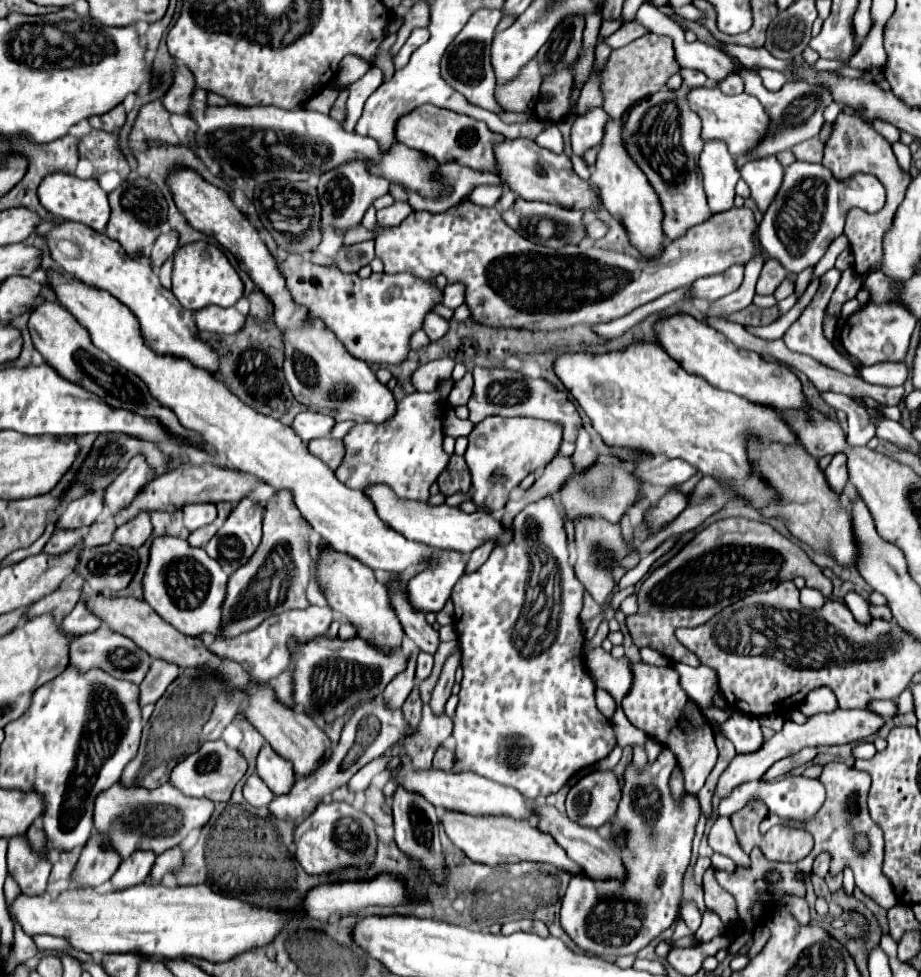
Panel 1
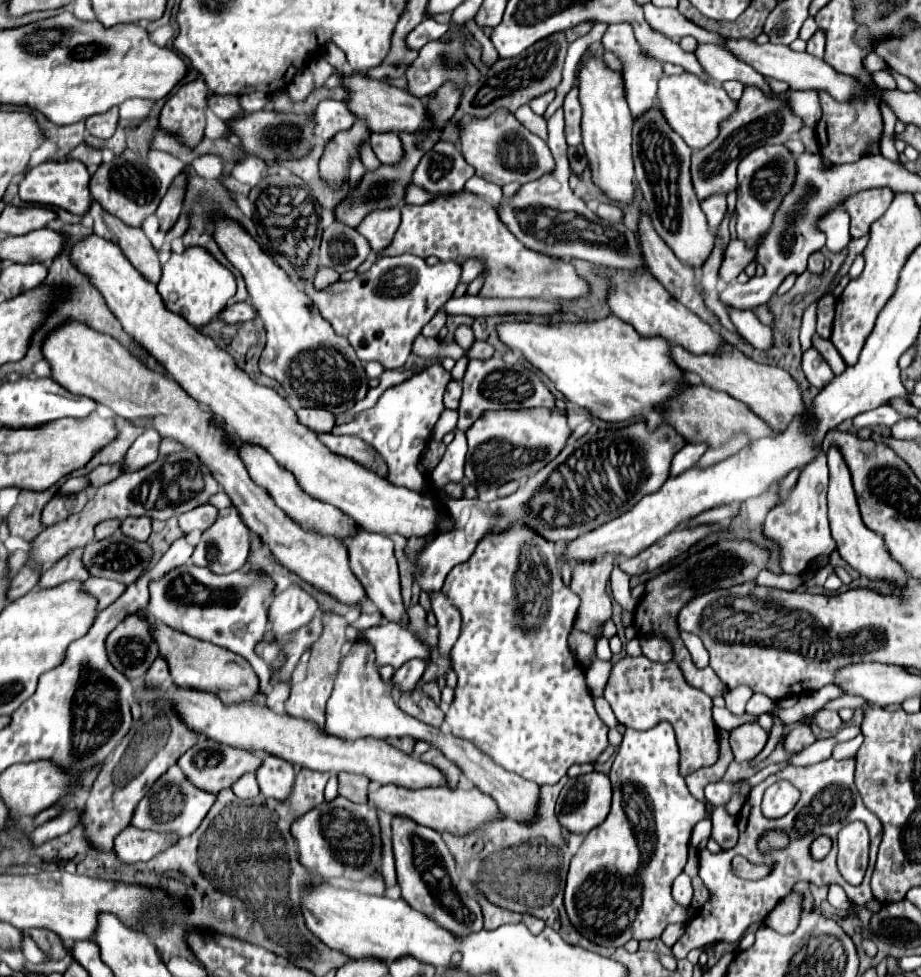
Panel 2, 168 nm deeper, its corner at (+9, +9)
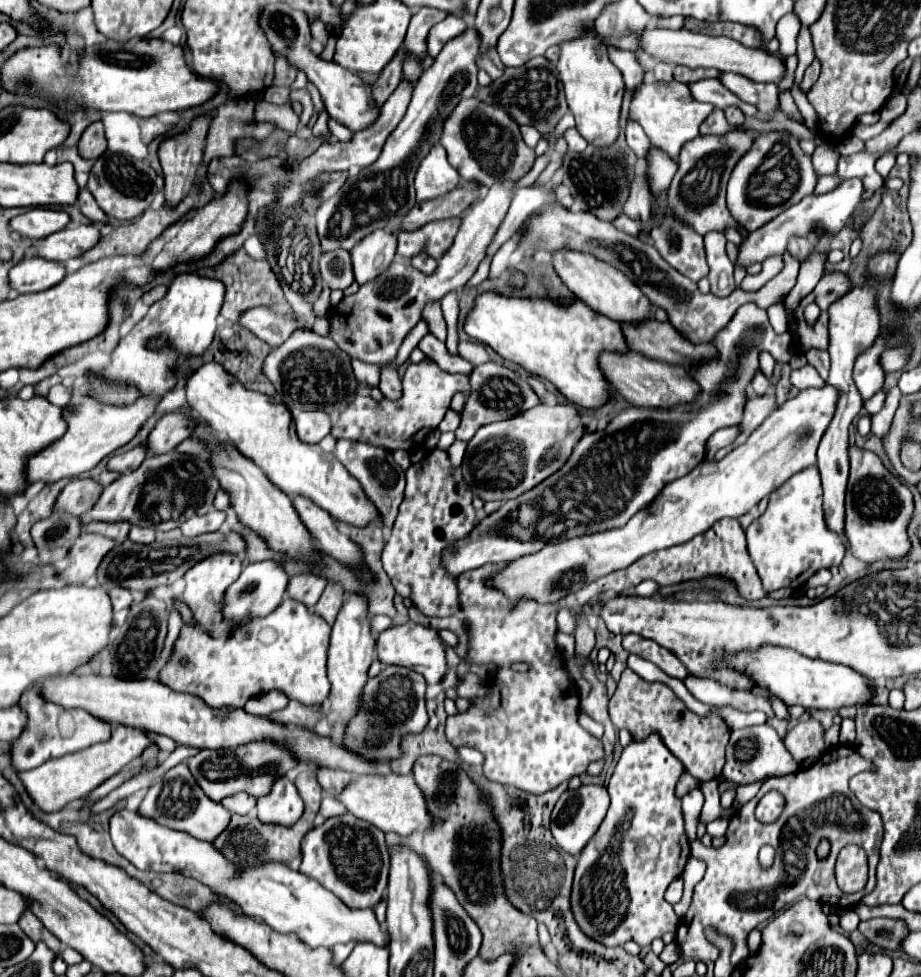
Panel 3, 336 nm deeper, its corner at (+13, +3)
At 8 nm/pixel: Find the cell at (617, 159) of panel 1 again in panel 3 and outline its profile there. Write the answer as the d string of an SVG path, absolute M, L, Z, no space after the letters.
M591 35L563 41L561 55L557 61L557 71L581 137L595 147L611 145L619 135L619 111L621 111L625 83L621 71L609 59L607 47Z

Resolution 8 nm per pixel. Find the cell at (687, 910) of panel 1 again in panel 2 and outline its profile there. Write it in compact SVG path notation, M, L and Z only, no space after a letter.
M681 873L675 881L673 881L673 899L683 905L683 907L689 907L691 905L691 899L693 899L693 887L691 887L691 879Z

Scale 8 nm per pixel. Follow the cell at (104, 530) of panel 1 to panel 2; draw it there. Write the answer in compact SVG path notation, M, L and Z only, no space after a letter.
M107 519L107 521L101 521L99 525L95 525L95 539L111 537L119 529L119 523L121 521L117 521L117 519Z

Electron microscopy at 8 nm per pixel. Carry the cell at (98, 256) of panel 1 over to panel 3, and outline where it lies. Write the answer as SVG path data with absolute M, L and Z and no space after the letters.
M207 363L201 369L197 369L189 379L187 379L187 403L193 409L193 413L201 419L205 419L215 431L227 433L229 439L233 439L239 445L239 451L249 457L269 479L275 483L287 497L303 495L311 499L315 505L323 507L331 517L355 525L355 527L365 527L373 519L379 519L379 513L375 505L367 499L363 493L361 485L357 479L349 475L349 471L335 459L335 455L321 451L319 445L309 445L303 443L297 433L295 425L291 419L291 413L285 405L275 405L269 395L259 393L259 391L247 391L235 377L231 377L219 363Z

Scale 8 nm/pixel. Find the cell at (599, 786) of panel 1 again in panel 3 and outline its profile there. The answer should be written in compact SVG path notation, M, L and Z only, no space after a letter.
M581 785L577 791L565 791L561 799L557 801L551 817L551 833L557 841L557 845L567 851L569 855L579 855L583 847L589 843L589 839L599 829L605 813L609 807L609 795L605 787L599 785Z

